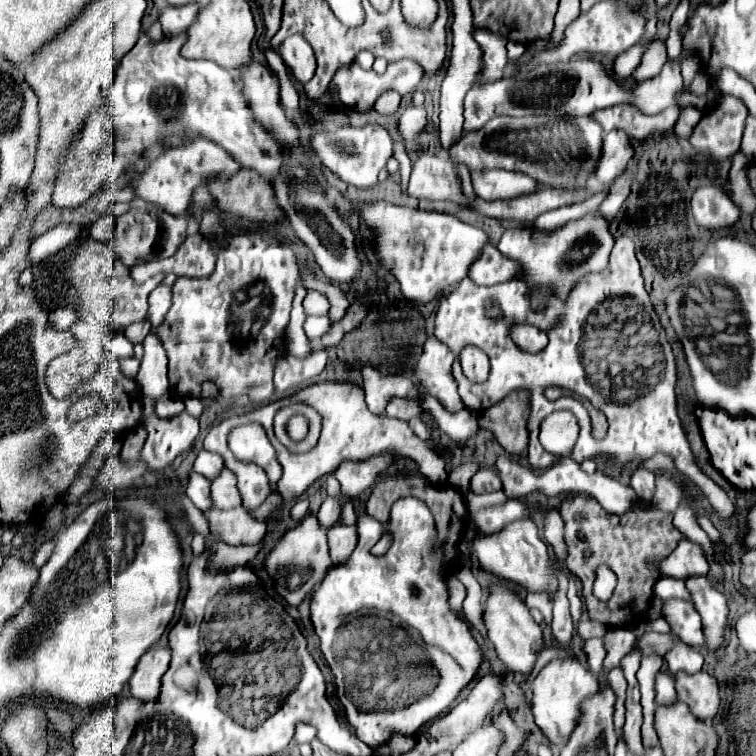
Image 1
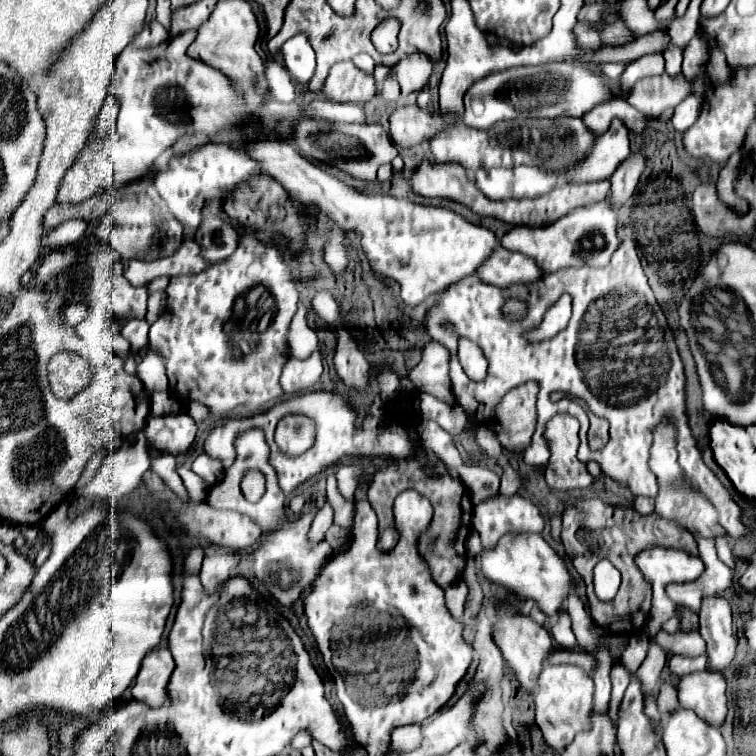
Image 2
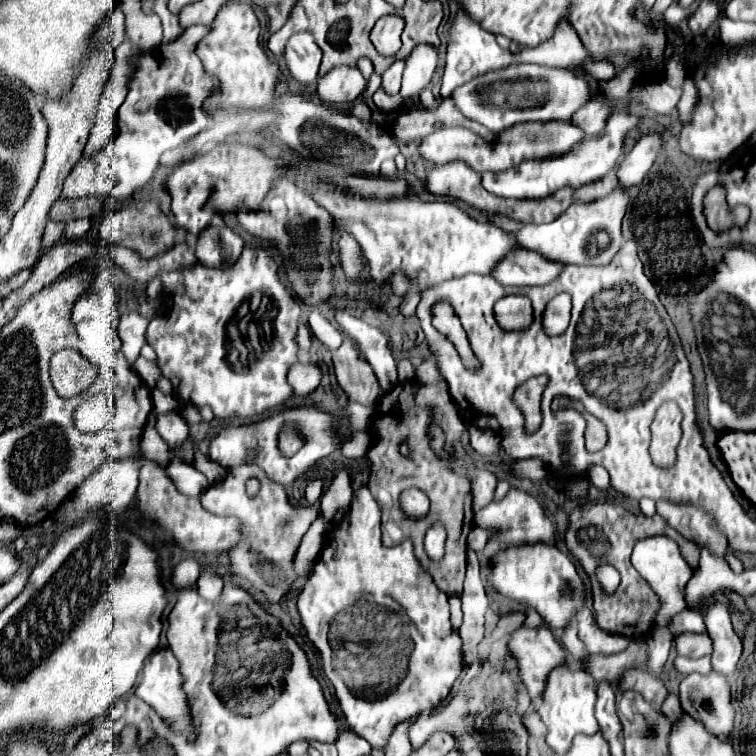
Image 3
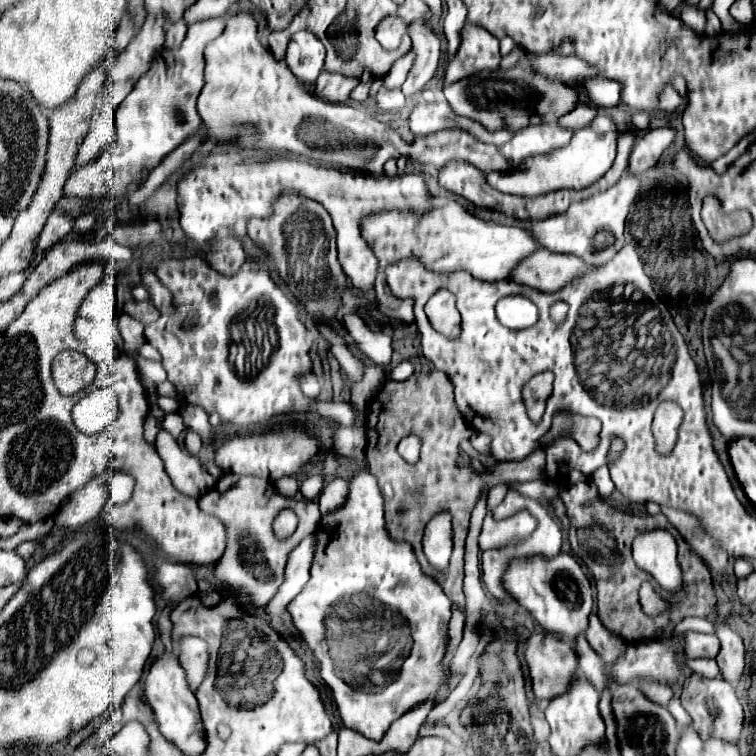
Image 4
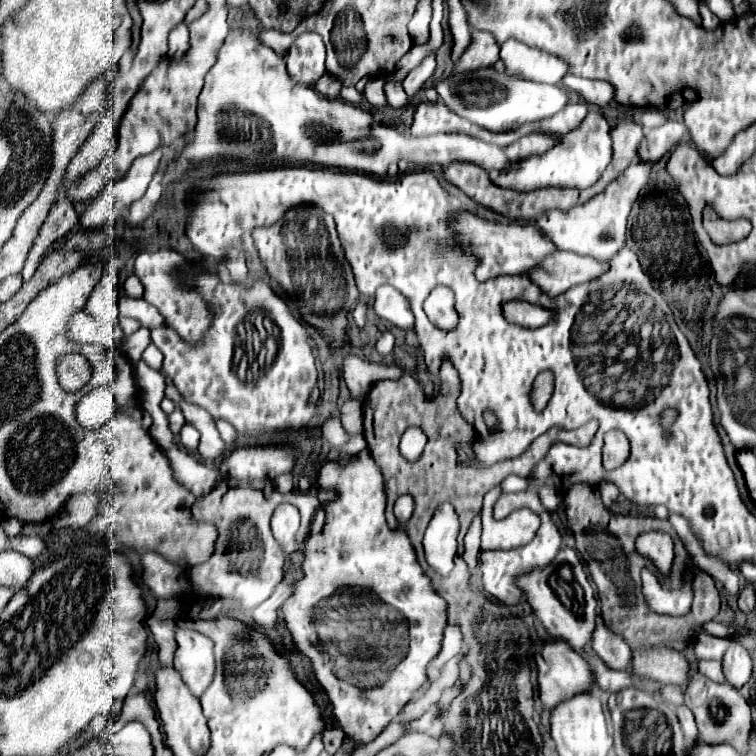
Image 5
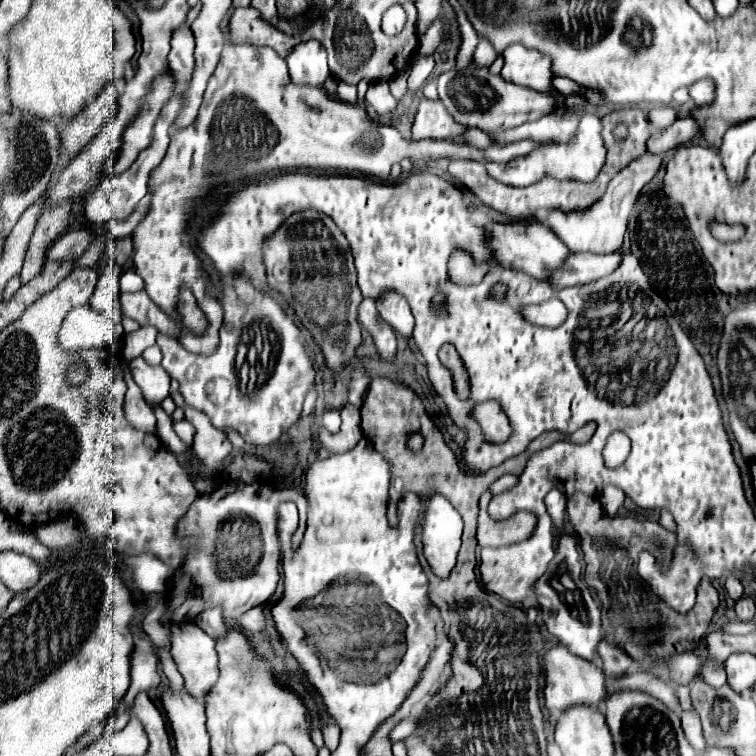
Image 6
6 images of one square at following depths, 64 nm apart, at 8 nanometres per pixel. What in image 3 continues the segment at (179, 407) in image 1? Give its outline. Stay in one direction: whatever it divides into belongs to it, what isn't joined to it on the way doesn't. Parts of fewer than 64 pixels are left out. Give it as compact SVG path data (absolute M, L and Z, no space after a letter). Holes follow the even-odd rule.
M160 390L152 392L152 404L154 404L156 414L164 414L164 412L170 412L170 410L178 408L178 402L172 400L172 396L164 396Z

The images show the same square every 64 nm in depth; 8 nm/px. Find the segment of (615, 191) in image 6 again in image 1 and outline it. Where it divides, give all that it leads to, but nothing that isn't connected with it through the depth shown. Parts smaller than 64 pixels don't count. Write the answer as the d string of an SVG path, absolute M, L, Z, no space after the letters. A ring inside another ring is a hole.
M598 210L588 212L578 220L568 220L554 230L538 230L534 226L510 228L498 242L498 250L512 260L522 264L522 278L532 284L556 284L558 296L566 298L574 282L588 274L600 272L608 266L608 256L614 248L614 236L610 234L610 220L604 218Z

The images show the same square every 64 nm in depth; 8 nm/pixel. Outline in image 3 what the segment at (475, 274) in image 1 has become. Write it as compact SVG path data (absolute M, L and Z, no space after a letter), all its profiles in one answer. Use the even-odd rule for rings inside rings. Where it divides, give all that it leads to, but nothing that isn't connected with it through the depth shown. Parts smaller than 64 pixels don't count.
M522 250L506 256L492 276L506 286L546 286L554 282L564 268L564 262L548 260L534 250Z

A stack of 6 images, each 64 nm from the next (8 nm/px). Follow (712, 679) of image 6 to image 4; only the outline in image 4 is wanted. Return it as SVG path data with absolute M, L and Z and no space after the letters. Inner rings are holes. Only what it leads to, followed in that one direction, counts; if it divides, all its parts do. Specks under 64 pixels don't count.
M690 660L688 666L706 678L720 678L720 668L716 660Z

